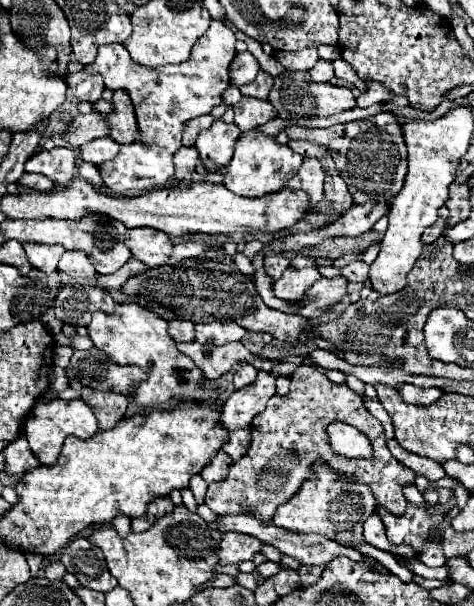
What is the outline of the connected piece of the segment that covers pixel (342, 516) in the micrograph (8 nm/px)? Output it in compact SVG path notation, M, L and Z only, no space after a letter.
M319 463L315 465L313 471L315 471L315 475L305 481L303 489L291 501L277 507L277 511L273 515L273 525L279 525L293 533L319 533L337 543L353 543L351 545L353 549L387 565L387 569L391 569L391 573L395 573L401 581L413 581L413 577L415 577L413 571L403 567L395 555L381 551L363 541L363 523L375 511L375 497L373 497L371 489L367 485L349 483L345 479L339 479L337 473L333 473L331 469L327 469L325 465L319 465Z

